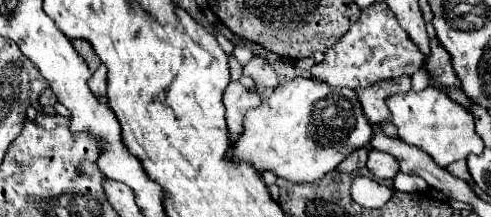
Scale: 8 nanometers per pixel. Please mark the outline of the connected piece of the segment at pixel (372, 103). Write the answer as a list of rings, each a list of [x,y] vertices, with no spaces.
[[[400,76],[394,80],[384,80],[378,82],[376,86],[364,88],[364,90],[356,90],[358,98],[362,102],[362,110],[366,114],[366,118],[372,124],[382,124],[382,122],[390,122],[390,114],[388,114],[388,106],[386,100],[394,94],[394,92],[402,92],[404,86],[410,86],[410,78],[408,76]]]

